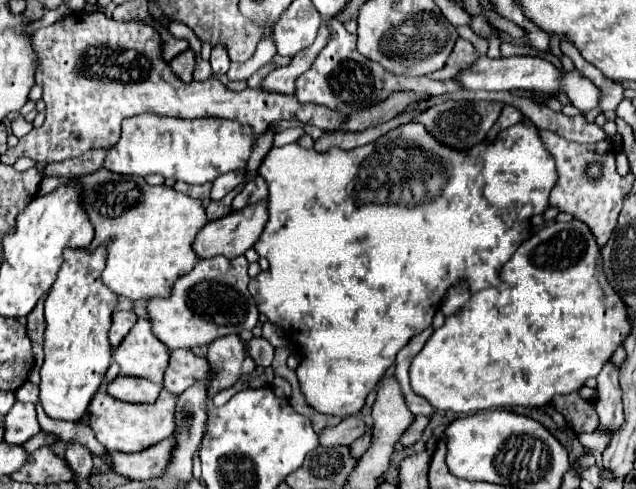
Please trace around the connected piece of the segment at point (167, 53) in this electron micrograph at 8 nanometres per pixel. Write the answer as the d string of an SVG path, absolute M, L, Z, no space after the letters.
M160 29L160 35L162 35L162 57L164 57L164 61L172 61L176 55L180 55L182 51L188 49L186 39L176 39L166 29Z

